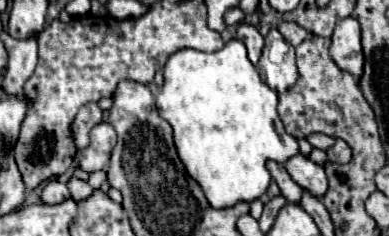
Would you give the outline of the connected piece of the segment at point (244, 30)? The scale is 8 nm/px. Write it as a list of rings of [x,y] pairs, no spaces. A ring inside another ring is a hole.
[[[241,23],[237,27],[237,39],[245,43],[247,47],[247,53],[249,53],[249,61],[253,65],[259,63],[259,55],[263,53],[263,47],[265,47],[265,39],[261,37],[261,33],[257,31],[257,27],[253,25],[247,25],[247,23]]]

